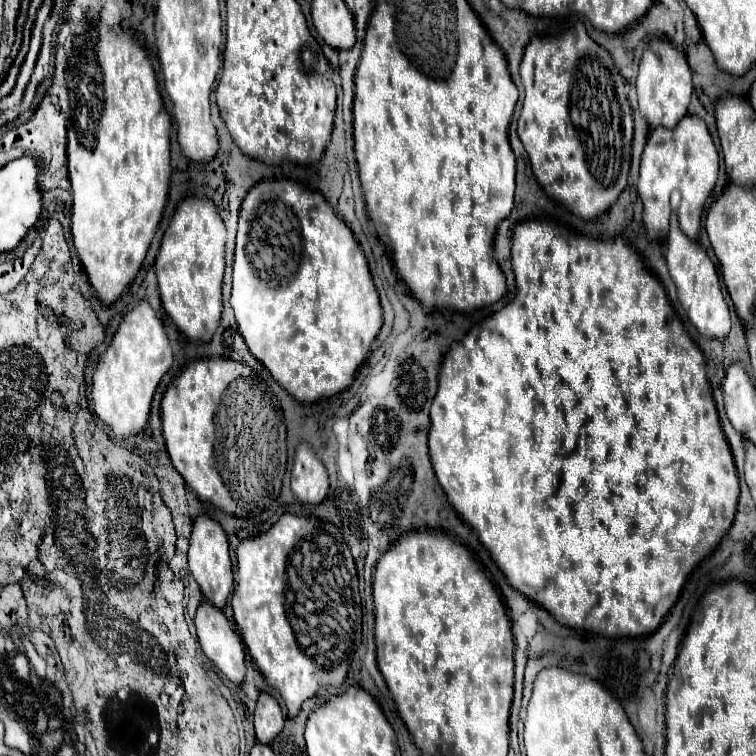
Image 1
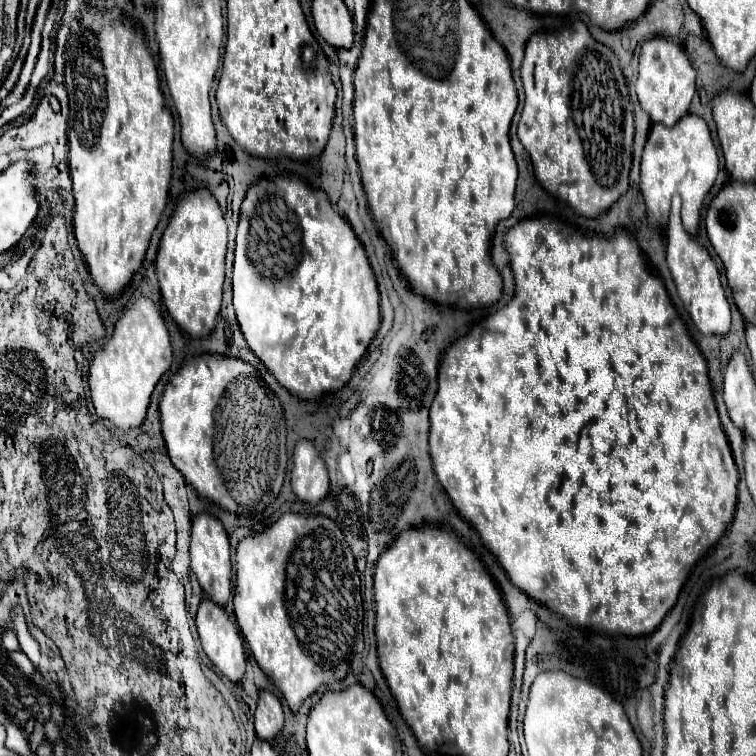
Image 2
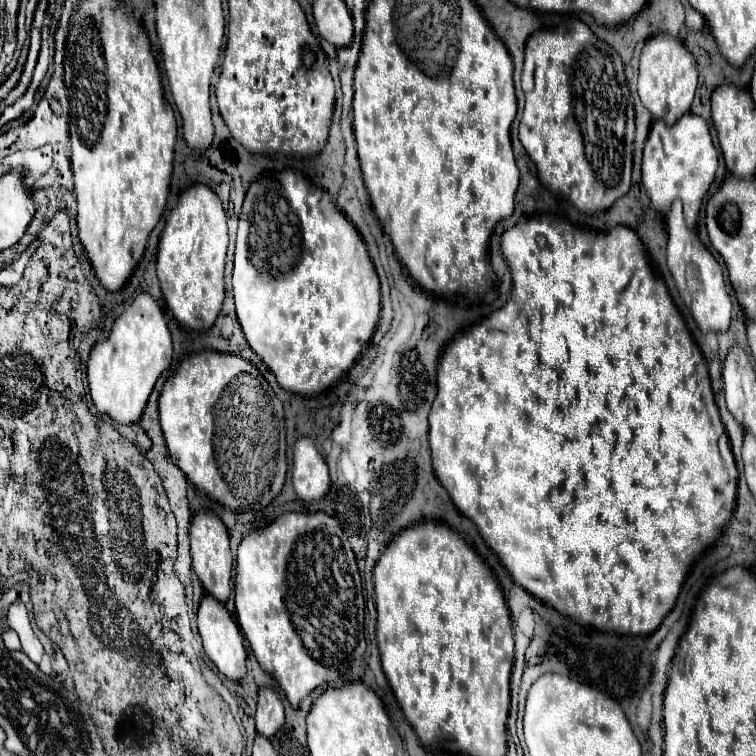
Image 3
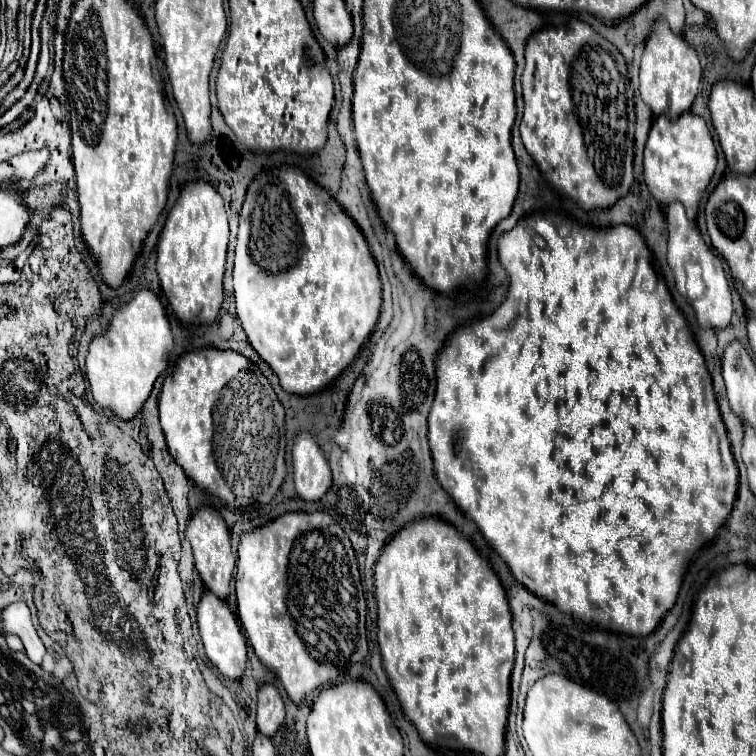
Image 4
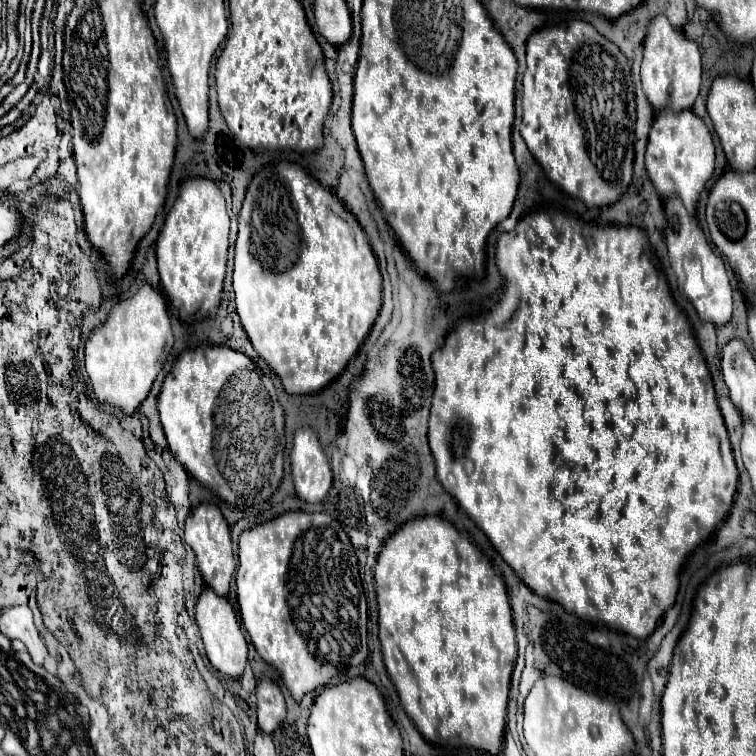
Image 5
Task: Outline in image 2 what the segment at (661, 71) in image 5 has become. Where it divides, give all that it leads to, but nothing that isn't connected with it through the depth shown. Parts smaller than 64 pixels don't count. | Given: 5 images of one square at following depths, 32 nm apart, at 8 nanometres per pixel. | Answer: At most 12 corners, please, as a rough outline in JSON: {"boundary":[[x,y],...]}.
{"boundary":[[642,46],[636,92],[652,124],[688,112],[696,74],[684,48]]}

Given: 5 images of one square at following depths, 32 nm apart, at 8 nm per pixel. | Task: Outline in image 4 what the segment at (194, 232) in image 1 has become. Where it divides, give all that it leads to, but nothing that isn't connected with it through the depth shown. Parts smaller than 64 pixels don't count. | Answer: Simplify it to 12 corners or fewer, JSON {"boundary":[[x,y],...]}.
{"boundary":[[190,182],[158,240],[158,278],[182,324],[224,300],[228,216]]}

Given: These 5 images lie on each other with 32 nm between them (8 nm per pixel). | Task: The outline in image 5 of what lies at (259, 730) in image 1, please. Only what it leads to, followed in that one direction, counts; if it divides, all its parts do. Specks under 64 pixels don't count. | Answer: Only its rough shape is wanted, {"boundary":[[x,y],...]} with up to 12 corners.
{"boundary":[[272,680],[256,686],[258,728],[272,734],[286,716],[284,696]]}

